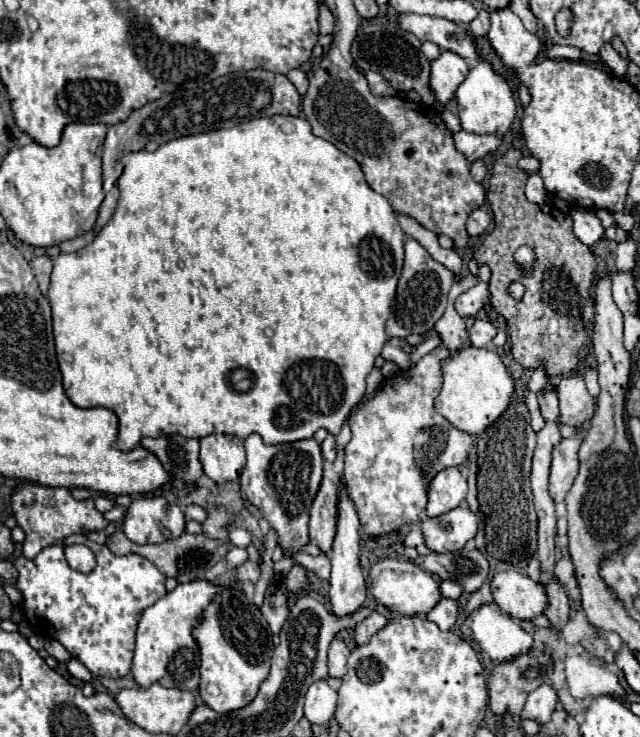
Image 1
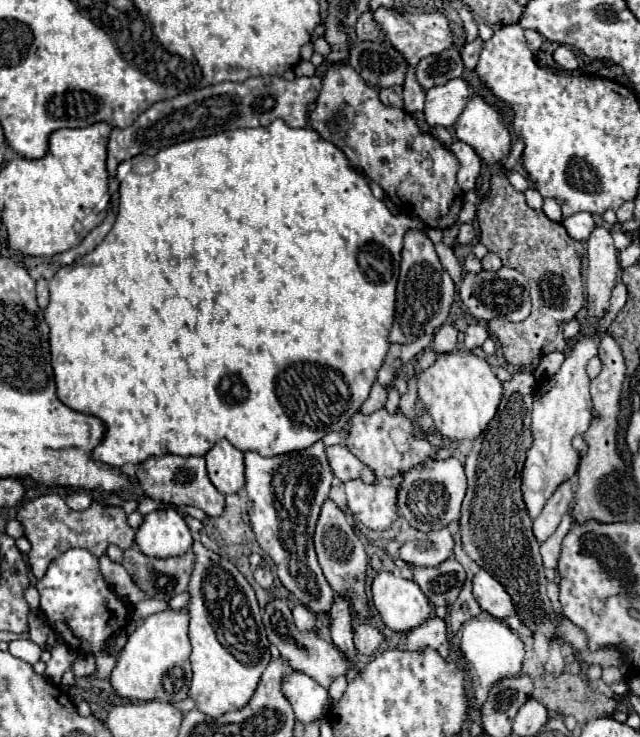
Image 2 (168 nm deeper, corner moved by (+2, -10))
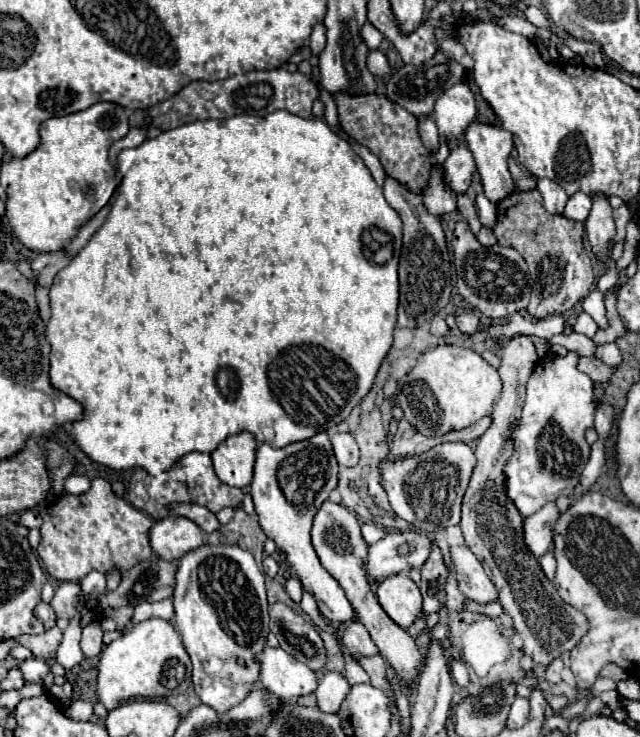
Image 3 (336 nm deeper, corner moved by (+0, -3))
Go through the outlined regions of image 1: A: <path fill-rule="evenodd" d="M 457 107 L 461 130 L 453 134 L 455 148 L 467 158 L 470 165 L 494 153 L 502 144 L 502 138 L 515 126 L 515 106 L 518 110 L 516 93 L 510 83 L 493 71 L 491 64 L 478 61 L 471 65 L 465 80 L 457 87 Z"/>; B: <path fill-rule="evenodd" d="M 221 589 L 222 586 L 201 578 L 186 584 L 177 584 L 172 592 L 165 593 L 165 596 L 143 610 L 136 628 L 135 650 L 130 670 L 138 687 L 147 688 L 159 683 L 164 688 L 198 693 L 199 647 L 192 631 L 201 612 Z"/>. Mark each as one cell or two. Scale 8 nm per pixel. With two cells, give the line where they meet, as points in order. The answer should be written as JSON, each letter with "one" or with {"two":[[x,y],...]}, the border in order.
{"A":{"two":[[462,129],[480,134],[494,133],[501,139]]},"B":"one"}

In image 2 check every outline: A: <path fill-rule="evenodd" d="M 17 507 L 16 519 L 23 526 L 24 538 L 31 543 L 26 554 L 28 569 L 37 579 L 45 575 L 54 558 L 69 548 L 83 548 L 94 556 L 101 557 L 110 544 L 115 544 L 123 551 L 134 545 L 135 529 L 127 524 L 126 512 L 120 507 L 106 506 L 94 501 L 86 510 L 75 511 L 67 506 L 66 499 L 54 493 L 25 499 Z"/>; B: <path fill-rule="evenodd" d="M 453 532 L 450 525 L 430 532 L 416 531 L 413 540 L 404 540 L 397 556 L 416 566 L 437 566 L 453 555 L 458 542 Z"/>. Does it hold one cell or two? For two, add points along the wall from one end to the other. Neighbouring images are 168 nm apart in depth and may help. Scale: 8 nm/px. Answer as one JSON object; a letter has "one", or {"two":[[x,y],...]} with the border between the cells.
{"A":"one","B":"one"}

